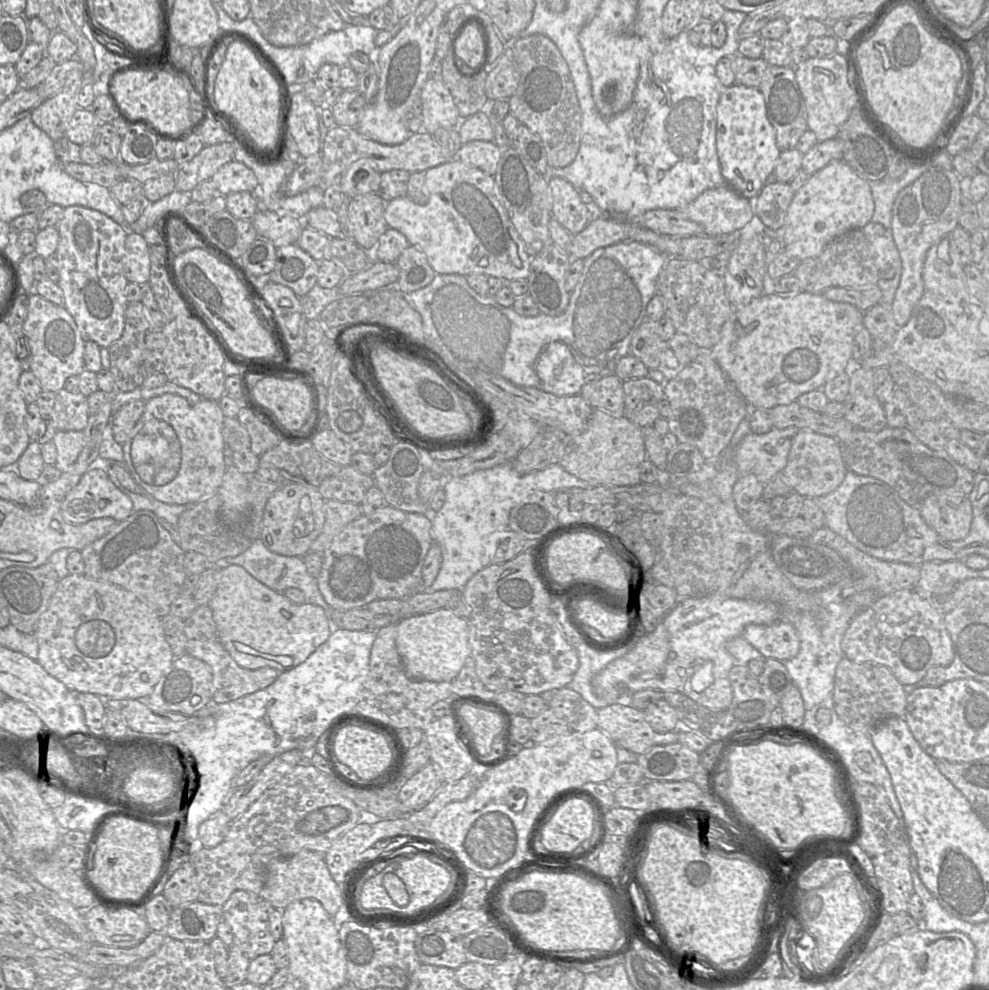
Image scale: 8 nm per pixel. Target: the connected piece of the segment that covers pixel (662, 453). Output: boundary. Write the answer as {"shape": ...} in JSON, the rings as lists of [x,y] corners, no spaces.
{"shape":[[[664,418],[642,429],[647,459],[664,471],[668,451],[679,443],[678,439],[669,432],[668,422]]]}

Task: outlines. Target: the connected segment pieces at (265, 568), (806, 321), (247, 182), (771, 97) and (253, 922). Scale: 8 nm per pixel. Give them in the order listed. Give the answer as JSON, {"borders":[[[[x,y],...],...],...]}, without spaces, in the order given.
{"borders":[[[[255,540],[251,545],[241,554],[227,558],[225,564],[240,565],[247,570],[254,578],[260,581],[268,588],[282,593],[288,588],[296,588],[301,590],[307,603],[315,604],[326,610],[329,616],[330,608],[324,601],[317,585],[315,577],[309,574],[306,564],[302,557],[298,556],[284,556],[270,551],[261,540]]],[[[799,292],[794,295],[783,295],[778,293],[764,294],[742,307],[735,307],[735,311],[723,325],[718,342],[710,349],[713,359],[718,363],[723,372],[735,385],[739,393],[746,400],[751,409],[771,409],[779,405],[788,405],[810,391],[822,389],[823,386],[836,376],[848,372],[858,363],[853,357],[853,346],[856,332],[863,323],[864,311],[852,304],[834,302],[825,298],[822,293]]],[[[235,160],[222,166],[210,180],[217,193],[224,196],[235,192],[252,192],[258,186],[254,171]]],[[[769,66],[757,89],[765,102],[766,116],[776,132],[776,143],[781,151],[794,149],[801,135],[808,130],[807,110],[795,76],[795,67]]],[[[246,890],[234,891],[222,906],[222,921],[230,926],[233,944],[245,957],[252,960],[261,955],[271,954],[277,939],[269,929],[268,914],[261,911],[259,896]]]]}

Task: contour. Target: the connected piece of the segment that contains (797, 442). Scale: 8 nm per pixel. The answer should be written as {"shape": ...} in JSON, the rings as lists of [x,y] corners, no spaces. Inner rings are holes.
{"shape":[[[805,429],[794,437],[787,464],[782,470],[795,493],[812,499],[835,491],[848,472],[836,438]]]}

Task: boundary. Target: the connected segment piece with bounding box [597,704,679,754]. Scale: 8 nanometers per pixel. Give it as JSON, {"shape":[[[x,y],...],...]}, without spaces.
{"shape":[[[612,704],[598,710],[598,726],[617,747],[643,754],[657,745],[678,742],[679,731],[659,733],[652,729],[644,712],[623,704]]]}

